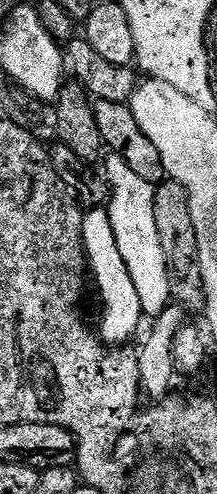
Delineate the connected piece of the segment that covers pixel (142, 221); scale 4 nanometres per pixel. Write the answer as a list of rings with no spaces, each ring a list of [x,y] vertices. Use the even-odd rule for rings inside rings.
[[[108,154],[106,161],[105,178],[110,184],[109,210],[113,237],[117,237],[117,249],[121,249],[121,257],[125,257],[125,269],[129,269],[129,277],[133,277],[144,316],[154,317],[173,303],[165,249],[161,249],[161,237],[157,234],[155,187],[143,177],[137,177],[137,173],[129,169],[120,155]]]

